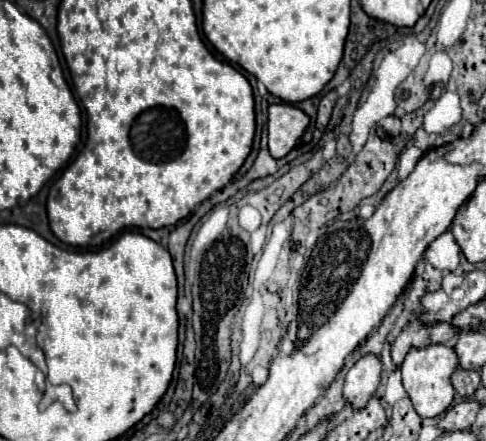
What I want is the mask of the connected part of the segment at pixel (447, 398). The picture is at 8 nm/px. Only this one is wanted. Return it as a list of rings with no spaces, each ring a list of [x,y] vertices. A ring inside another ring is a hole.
[[[429,345],[423,349],[413,347],[405,355],[405,361],[399,367],[403,373],[403,387],[405,387],[407,395],[411,397],[415,411],[421,417],[435,417],[449,409],[449,405],[453,403],[453,395],[455,395],[455,389],[451,385],[451,373],[457,367],[459,367],[457,355],[447,345]]]

